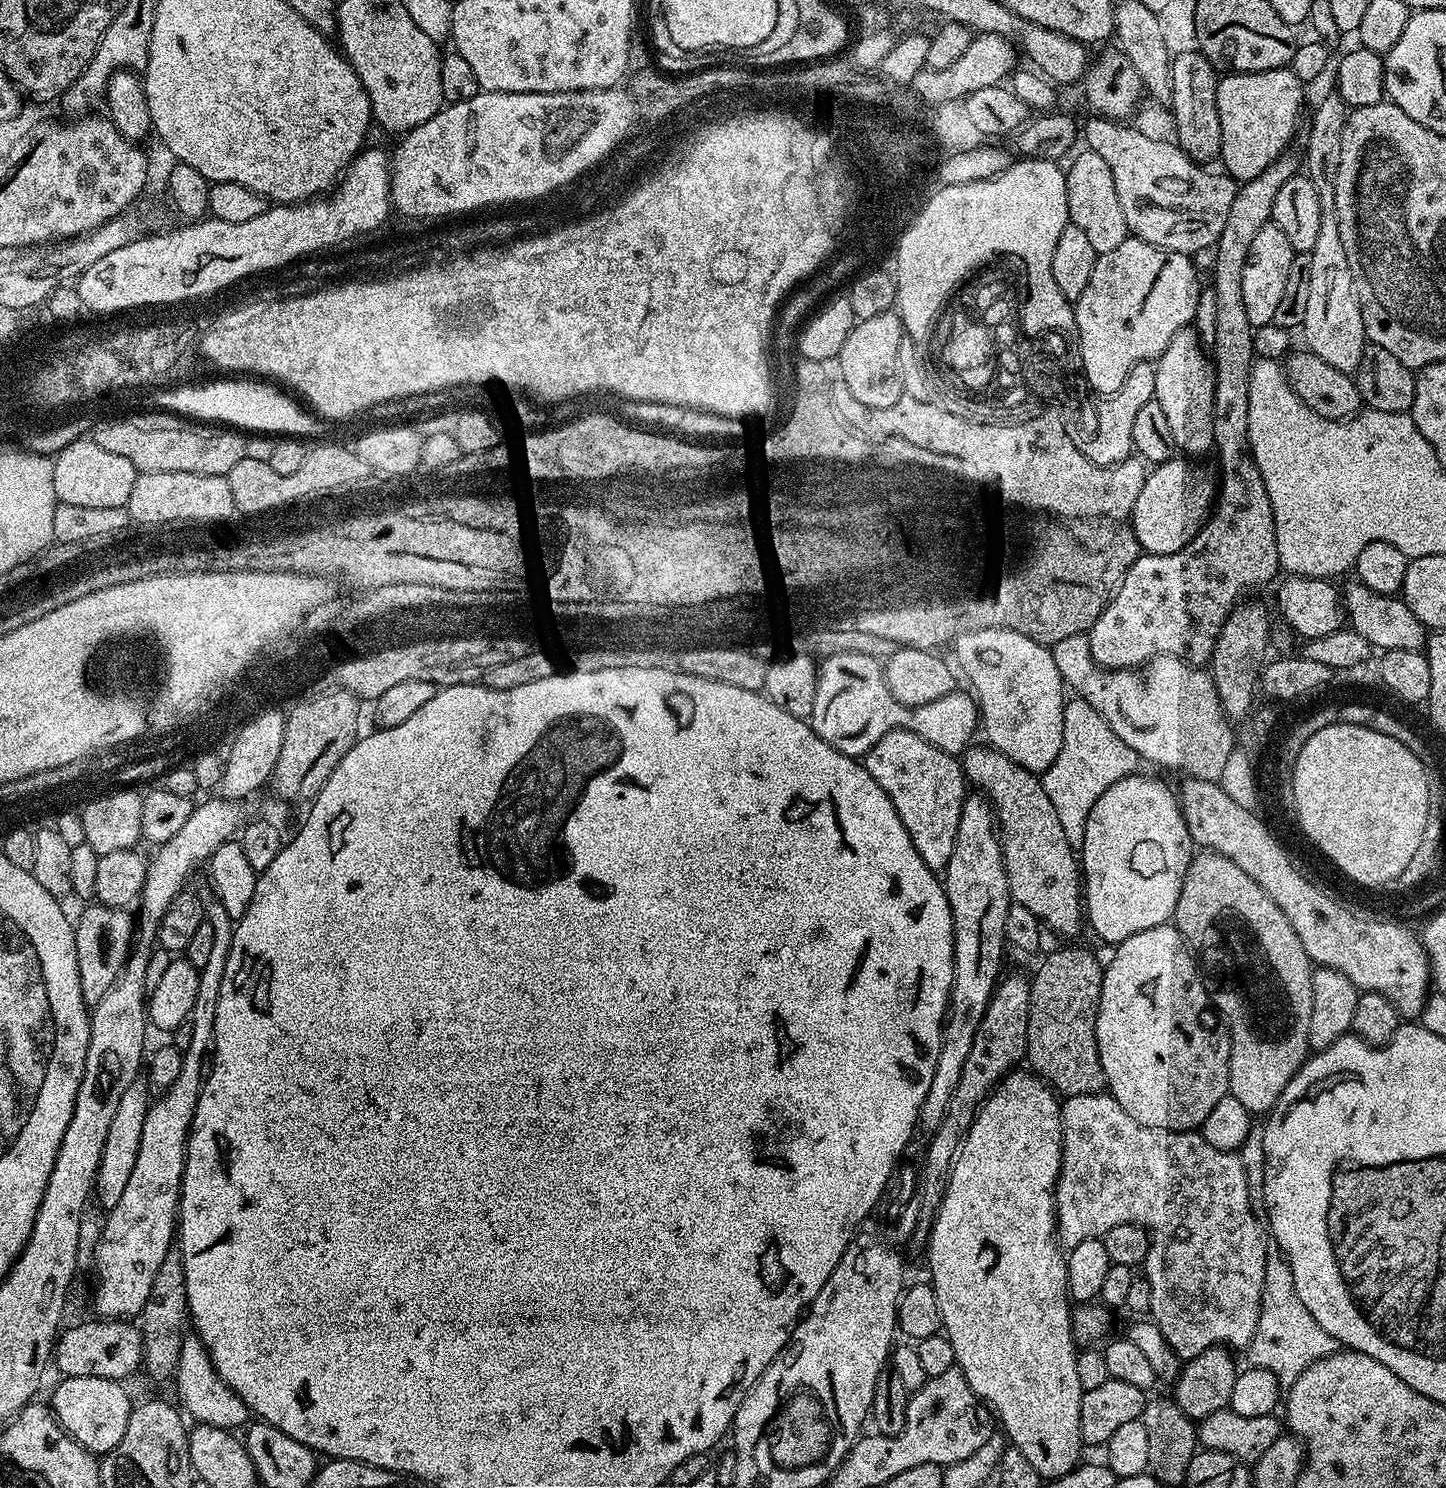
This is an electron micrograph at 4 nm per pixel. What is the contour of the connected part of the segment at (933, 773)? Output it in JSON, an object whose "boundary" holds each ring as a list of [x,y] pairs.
{"boundary":[[[899,728],[887,732],[878,743],[863,756],[864,769],[886,790],[890,802],[894,802],[894,810],[898,810],[898,818],[902,818],[902,826],[906,826],[906,834],[910,834],[910,842],[914,842],[914,850],[922,854],[922,862],[933,870],[942,870],[950,862],[950,854],[954,854],[954,838],[958,834],[958,818],[962,814],[962,806],[966,799],[966,777],[961,761],[951,752],[944,752],[938,746],[918,738],[918,734]]]}

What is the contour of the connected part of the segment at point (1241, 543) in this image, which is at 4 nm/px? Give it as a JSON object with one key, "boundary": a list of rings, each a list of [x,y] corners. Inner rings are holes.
{"boundary":[[[1285,154],[1276,160],[1270,166],[1266,166],[1266,170],[1262,170],[1262,174],[1258,174],[1258,178],[1250,178],[1243,181],[1239,185],[1234,202],[1231,203],[1230,212],[1226,214],[1226,226],[1222,229],[1222,234],[1216,240],[1214,245],[1214,253],[1216,258],[1212,262],[1212,284],[1210,284],[1210,291],[1214,294],[1214,338],[1210,342],[1210,360],[1214,365],[1216,374],[1216,381],[1214,382],[1214,442],[1212,443],[1214,449],[1214,457],[1220,463],[1220,480],[1218,476],[1218,499],[1215,501],[1214,507],[1204,525],[1198,530],[1198,534],[1194,534],[1194,538],[1186,546],[1182,546],[1182,550],[1178,550],[1174,554],[1154,554],[1153,556],[1141,554],[1133,565],[1130,566],[1128,572],[1124,576],[1115,593],[1108,604],[1102,610],[1102,614],[1096,619],[1092,627],[1088,629],[1086,635],[1088,638],[1088,649],[1094,658],[1096,665],[1109,670],[1118,668],[1130,668],[1133,670],[1139,669],[1141,666],[1153,660],[1155,656],[1163,656],[1165,654],[1170,656],[1179,656],[1181,660],[1193,665],[1204,666],[1211,661],[1212,651],[1215,648],[1215,640],[1219,636],[1219,631],[1222,630],[1223,623],[1226,622],[1227,616],[1230,615],[1233,608],[1237,605],[1241,598],[1247,597],[1247,592],[1252,592],[1255,588],[1260,588],[1263,584],[1268,584],[1272,580],[1272,575],[1275,572],[1281,571],[1280,559],[1278,558],[1278,546],[1276,545],[1276,519],[1272,513],[1270,506],[1270,494],[1266,494],[1266,482],[1262,482],[1262,474],[1258,470],[1258,466],[1252,457],[1250,450],[1250,442],[1248,441],[1248,406],[1250,404],[1250,374],[1252,373],[1252,365],[1254,363],[1254,353],[1252,350],[1252,334],[1253,326],[1246,318],[1246,306],[1242,303],[1242,270],[1246,266],[1246,254],[1250,254],[1250,242],[1254,242],[1254,238],[1258,235],[1258,230],[1262,230],[1262,226],[1266,226],[1272,219],[1272,211],[1274,210],[1274,198],[1278,195],[1278,190],[1282,190],[1289,178],[1297,175],[1298,160]]]}

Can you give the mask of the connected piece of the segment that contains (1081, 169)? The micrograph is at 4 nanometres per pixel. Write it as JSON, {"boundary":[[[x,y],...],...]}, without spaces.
{"boundary":[[[1081,150],[1076,157],[1071,157],[1072,165],[1067,165],[1068,178],[1068,219],[1078,226],[1082,234],[1090,241],[1090,246],[1099,254],[1115,250],[1122,242],[1129,239],[1126,218],[1122,214],[1122,206],[1118,203],[1118,190],[1114,190],[1114,174],[1110,174],[1110,166],[1102,159],[1102,154],[1094,154]]]}

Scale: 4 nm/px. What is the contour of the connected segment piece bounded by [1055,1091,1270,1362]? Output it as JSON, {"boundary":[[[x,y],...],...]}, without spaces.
{"boundary":[[[1107,1091],[1067,1097],[1061,1103],[1060,1117],[1064,1131],[1064,1153],[1055,1194],[1056,1230],[1061,1245],[1070,1250],[1074,1246],[1078,1246],[1078,1242],[1103,1238],[1114,1226],[1136,1224],[1148,1233],[1148,1253],[1144,1255],[1142,1276],[1143,1279],[1150,1282],[1152,1287],[1150,1290],[1150,1319],[1153,1324],[1158,1326],[1158,1330],[1162,1330],[1162,1338],[1166,1338],[1170,1350],[1174,1350],[1174,1354],[1179,1356],[1181,1361],[1187,1362],[1198,1354],[1217,1346],[1227,1346],[1232,1350],[1247,1349],[1248,1343],[1254,1338],[1254,1330],[1258,1326],[1258,1314],[1262,1302],[1262,1282],[1266,1278],[1266,1258],[1270,1251],[1270,1240],[1266,1235],[1266,1228],[1261,1217],[1260,1220],[1256,1217],[1259,1216],[1257,1209],[1253,1208],[1250,1202],[1246,1170],[1239,1155],[1236,1152],[1214,1150],[1214,1146],[1210,1146],[1210,1142],[1206,1142],[1196,1130],[1171,1132],[1142,1126],[1138,1122],[1134,1122],[1134,1118],[1130,1118],[1130,1114],[1126,1114],[1126,1110],[1122,1110],[1122,1106],[1118,1106],[1118,1102]]]}

